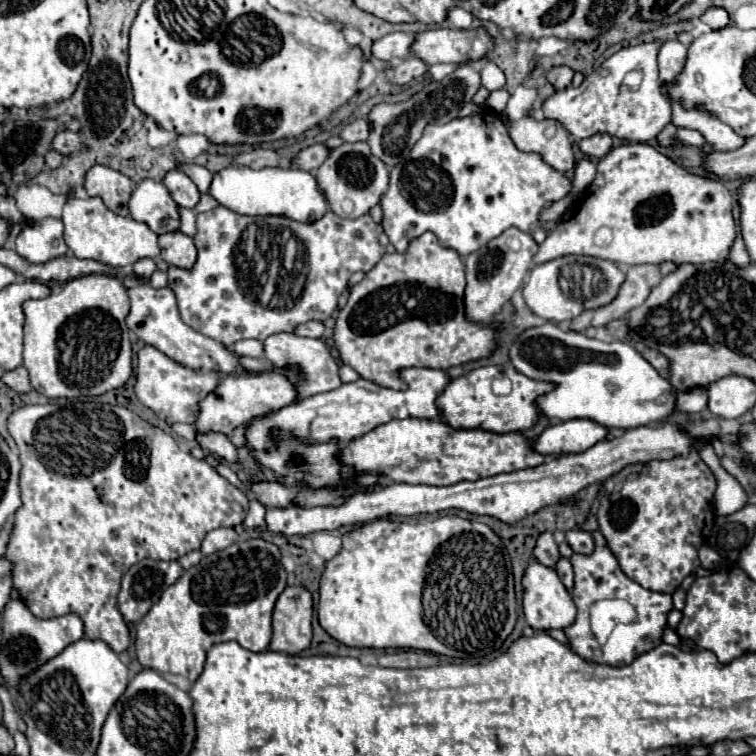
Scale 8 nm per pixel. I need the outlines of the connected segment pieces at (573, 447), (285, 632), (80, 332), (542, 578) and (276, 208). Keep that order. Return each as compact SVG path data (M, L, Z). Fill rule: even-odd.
M569 420L549 426L537 440L535 450L541 454L583 452L607 436L607 428L591 420Z
M287 586L273 610L273 638L269 650L299 654L311 644L313 598L303 586Z
M91 274L91 276L83 276L83 278L75 278L75 280L69 280L62 287L61 283L48 282L47 285L50 288L50 294L47 298L40 300L27 300L23 304L23 312L25 312L25 350L23 350L23 366L27 368L29 372L29 378L31 378L31 384L37 392L41 392L43 396L47 398L79 398L79 396L101 396L109 390L115 390L115 388L121 388L127 384L127 380L131 378L133 374L133 348L131 348L131 340L129 340L129 328L127 328L127 314L129 314L129 298L127 298L127 292L121 284L119 278L113 278L113 276L103 276L103 274Z
M531 560L525 576L523 576L523 614L527 624L535 632L545 632L545 630L563 630L575 622L577 608L571 600L571 594L565 590L563 582L559 582L559 576L555 574L553 568L547 568L539 564L537 560Z
M229 166L213 176L209 194L225 208L247 216L285 216L297 222L315 222L327 210L327 198L315 182L315 176L299 168L245 168Z

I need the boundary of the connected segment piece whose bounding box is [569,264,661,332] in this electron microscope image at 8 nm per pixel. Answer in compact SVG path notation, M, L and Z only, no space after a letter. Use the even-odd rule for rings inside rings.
M653 264L631 266L627 270L627 280L621 286L619 296L611 304L607 304L599 310L587 310L579 318L571 320L569 330L585 332L587 328L601 328L601 326L607 326L607 322L625 318L631 308L637 308L645 302L645 298L649 296L649 290L659 280L661 280L661 274L659 274L657 266L653 266Z

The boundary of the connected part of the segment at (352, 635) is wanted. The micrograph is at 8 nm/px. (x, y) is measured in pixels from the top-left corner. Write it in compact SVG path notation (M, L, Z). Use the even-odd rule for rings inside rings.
M441 516L431 522L419 522L419 524L407 524L407 522L391 522L385 518L379 518L375 522L363 524L349 534L343 536L343 548L341 552L331 558L325 566L325 572L321 576L319 584L319 624L323 630L335 638L337 642L351 646L351 648L411 648L411 650L423 650L433 652L439 656L447 656L453 660L461 660L465 664L481 664L489 654L503 648L503 642L513 632L517 624L517 598L513 588L513 572L511 572L511 560L505 552L505 546L501 538L485 524L471 522L467 518L459 516Z

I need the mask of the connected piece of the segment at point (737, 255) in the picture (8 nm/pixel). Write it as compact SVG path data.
M741 234L735 238L735 244L733 244L731 254L729 254L729 260L739 268L745 268L749 264L749 254L747 254L747 248L745 248L745 242L743 242Z

